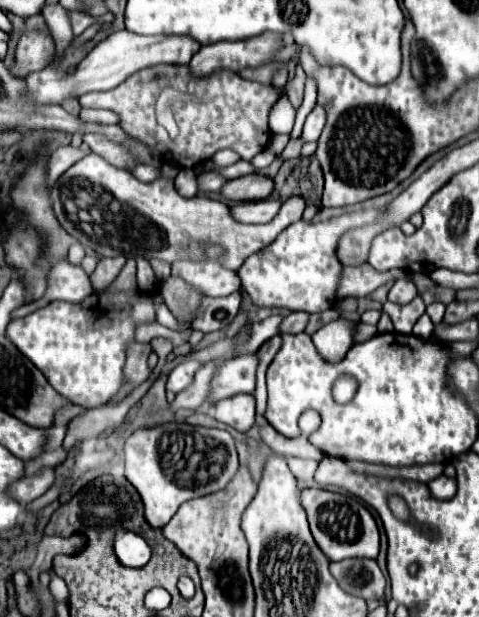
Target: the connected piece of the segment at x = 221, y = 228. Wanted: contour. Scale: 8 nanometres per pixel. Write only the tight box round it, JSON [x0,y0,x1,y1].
[51,153,305,271]

